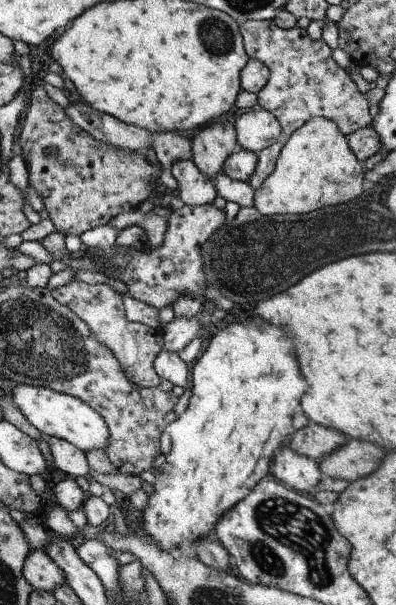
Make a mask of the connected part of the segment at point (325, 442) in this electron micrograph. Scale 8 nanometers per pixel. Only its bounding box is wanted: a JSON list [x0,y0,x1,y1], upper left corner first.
[288,424,349,461]

